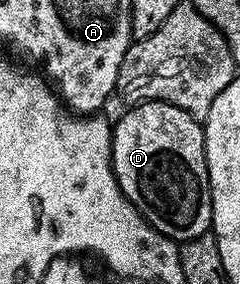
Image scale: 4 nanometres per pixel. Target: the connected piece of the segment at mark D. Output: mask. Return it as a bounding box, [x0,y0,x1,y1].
[112,103,213,245]

